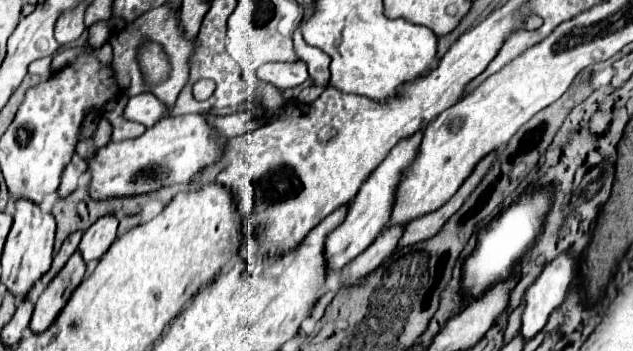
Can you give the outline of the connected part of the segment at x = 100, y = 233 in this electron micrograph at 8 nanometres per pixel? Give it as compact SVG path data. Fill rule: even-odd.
M104 216L94 224L94 228L88 228L84 232L78 252L86 264L92 260L98 262L106 254L106 248L110 248L110 244L116 238L116 226L118 226L118 218Z

